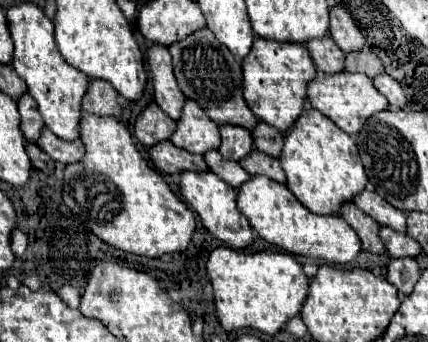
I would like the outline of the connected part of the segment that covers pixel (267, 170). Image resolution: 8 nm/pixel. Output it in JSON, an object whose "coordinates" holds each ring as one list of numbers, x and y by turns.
{"coordinates":[[255,150,255,154,249,154,247,158,243,158,241,166,251,174,251,176,267,176,279,184,287,182,287,176,279,164,279,160,269,158,267,154]]}

